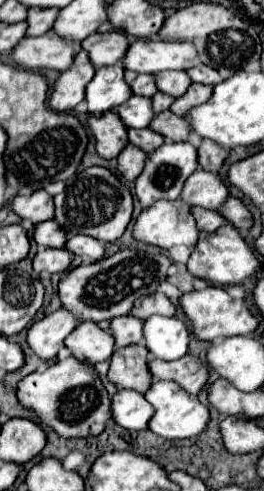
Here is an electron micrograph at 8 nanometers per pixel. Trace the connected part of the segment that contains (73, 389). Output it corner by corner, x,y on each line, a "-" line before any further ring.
75,357
53,363
43,373
31,373
17,385
17,401
39,415
41,423
49,425
61,437
93,437
111,419
111,397
105,391
97,371
89,363
81,363

